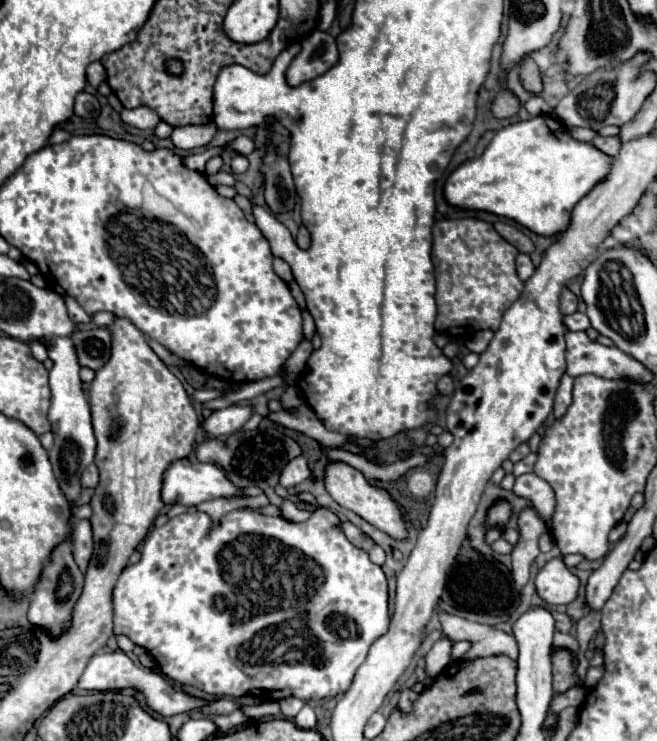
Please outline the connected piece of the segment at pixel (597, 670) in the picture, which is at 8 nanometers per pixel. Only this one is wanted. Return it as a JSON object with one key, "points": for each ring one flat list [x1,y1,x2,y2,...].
{"points":[[597,666,597,667,589,667,586,673,586,680,585,680,585,686,588,688,594,688,596,686,596,683,602,678,602,675,604,674,604,667]]}

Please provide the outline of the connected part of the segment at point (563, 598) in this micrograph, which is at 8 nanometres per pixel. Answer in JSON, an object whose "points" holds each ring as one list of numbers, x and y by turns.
{"points":[[560,557,550,559,536,575,536,593,548,605,566,605,578,593,578,577,562,563]]}

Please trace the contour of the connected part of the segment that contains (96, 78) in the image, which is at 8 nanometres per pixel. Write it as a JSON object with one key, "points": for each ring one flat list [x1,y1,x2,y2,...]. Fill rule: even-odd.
{"points":[[94,61,88,69,86,69,86,77,88,77,88,83,92,87,98,87,104,79,106,79,106,73,104,73,104,65,100,61]]}

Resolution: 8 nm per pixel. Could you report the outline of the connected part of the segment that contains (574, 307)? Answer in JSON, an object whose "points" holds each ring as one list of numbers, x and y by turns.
{"points":[[564,289,560,295,560,311,562,315,572,315,578,311,578,299,570,289]]}

